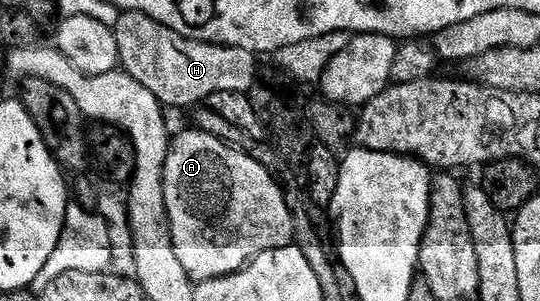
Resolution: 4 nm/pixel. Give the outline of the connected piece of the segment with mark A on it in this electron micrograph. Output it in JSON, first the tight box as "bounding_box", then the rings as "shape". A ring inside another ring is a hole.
{"bounding_box":[162,129,294,284],"shape":[[[197,129],[189,130],[182,131],[179,135],[175,134],[171,138],[168,157],[164,161],[164,181],[162,184],[164,185],[164,205],[170,222],[170,236],[172,237],[174,252],[180,261],[180,265],[184,265],[184,273],[188,273],[191,281],[199,284],[206,283],[210,279],[218,279],[221,275],[242,270],[245,264],[252,262],[260,253],[291,246],[294,243],[294,212],[291,204],[286,204],[286,195],[282,192],[281,185],[270,176],[273,175],[271,168],[260,165],[260,161],[252,161],[252,157],[248,157],[244,152],[237,151],[234,147],[230,147],[224,141],[220,141],[208,133]],[[237,239],[238,247],[229,247],[229,243],[234,243]]]}

